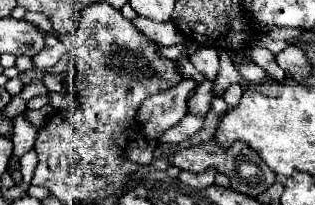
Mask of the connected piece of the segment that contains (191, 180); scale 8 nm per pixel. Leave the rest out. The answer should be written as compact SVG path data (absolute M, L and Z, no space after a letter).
M207 170L203 174L179 174L179 180L191 188L207 188L215 180L215 170Z

